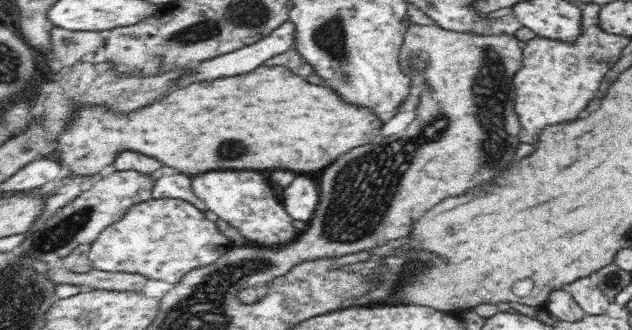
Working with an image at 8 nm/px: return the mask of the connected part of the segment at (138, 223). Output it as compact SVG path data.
M160 198L134 204L121 222L103 230L90 244L88 257L97 270L141 274L176 284L190 270L215 262L232 244L216 222L207 219L196 206L179 199Z

